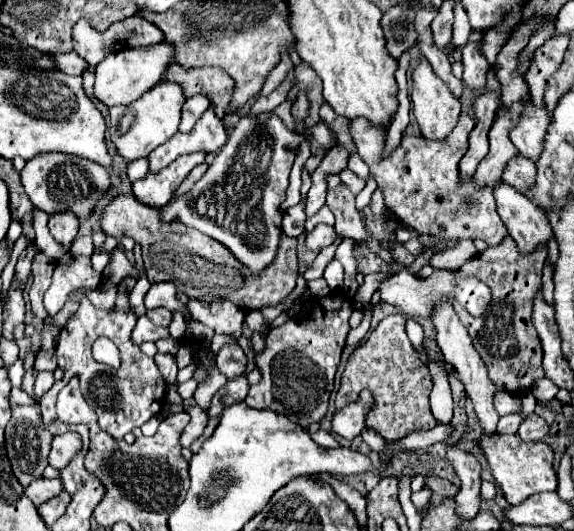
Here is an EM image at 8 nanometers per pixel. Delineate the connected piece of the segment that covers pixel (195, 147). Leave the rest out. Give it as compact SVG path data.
M209 107L189 133L177 131L165 145L159 145L149 155L149 169L161 171L179 155L201 151L201 149L205 149L207 153L217 153L223 149L225 143L227 143L227 127L223 119L215 115L215 109Z

